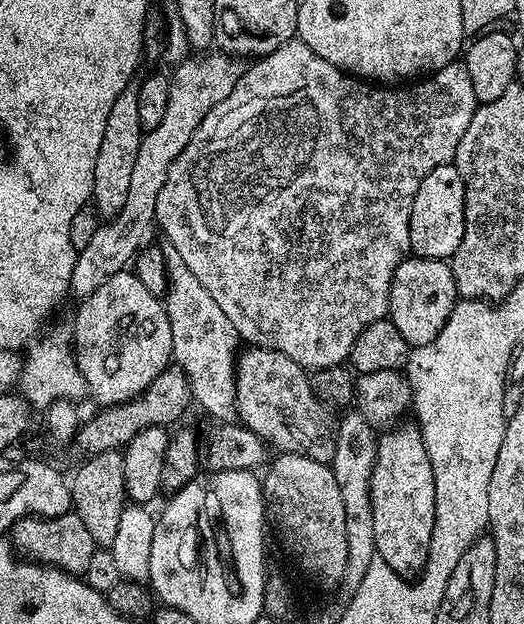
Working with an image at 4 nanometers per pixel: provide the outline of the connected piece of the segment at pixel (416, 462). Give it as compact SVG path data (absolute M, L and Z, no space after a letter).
M395 425L378 438L376 464L372 468L372 529L376 532L377 557L401 578L425 570L430 555L432 524L436 512L436 488L430 452L417 425Z

